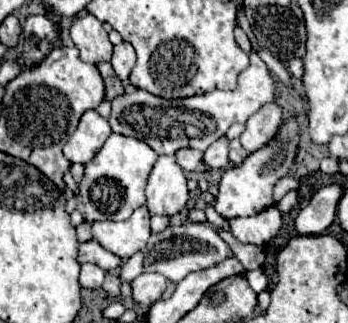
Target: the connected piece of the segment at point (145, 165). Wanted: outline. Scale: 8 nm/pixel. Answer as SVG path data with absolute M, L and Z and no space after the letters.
M112 133L102 145L102 149L94 155L94 159L86 163L86 171L80 181L80 199L78 199L78 211L82 213L82 217L88 223L106 221L106 219L110 221L128 219L134 213L134 209L146 203L144 187L156 159L158 159L156 151L152 151L152 147L148 147L144 141L120 133Z

